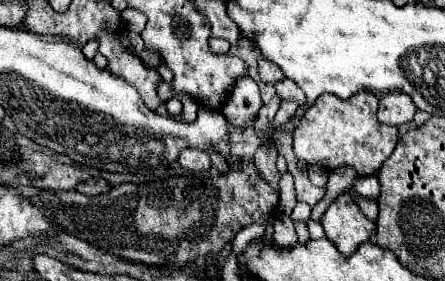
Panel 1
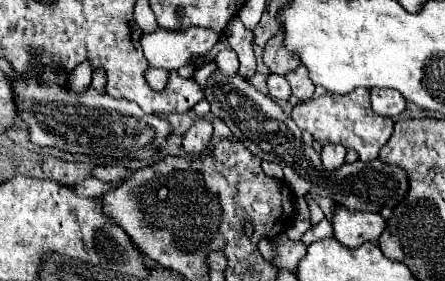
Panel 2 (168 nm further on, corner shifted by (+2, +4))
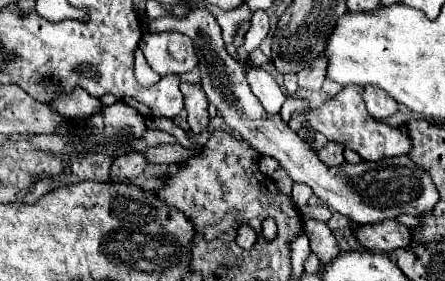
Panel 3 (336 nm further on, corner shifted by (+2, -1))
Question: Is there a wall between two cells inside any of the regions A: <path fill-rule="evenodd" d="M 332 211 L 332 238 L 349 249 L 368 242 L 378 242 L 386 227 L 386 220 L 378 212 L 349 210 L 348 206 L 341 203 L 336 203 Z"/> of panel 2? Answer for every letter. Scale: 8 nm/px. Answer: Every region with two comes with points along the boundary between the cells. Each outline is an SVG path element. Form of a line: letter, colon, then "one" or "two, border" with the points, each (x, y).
A: one

